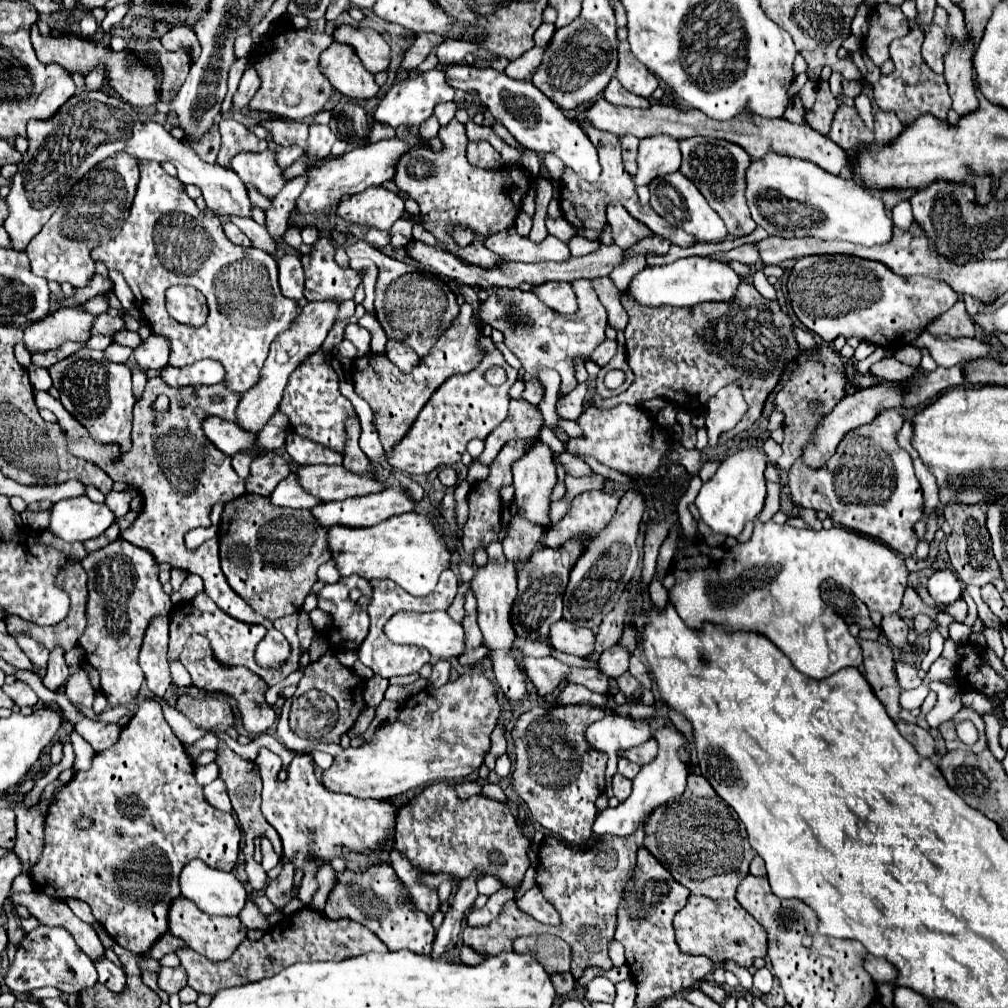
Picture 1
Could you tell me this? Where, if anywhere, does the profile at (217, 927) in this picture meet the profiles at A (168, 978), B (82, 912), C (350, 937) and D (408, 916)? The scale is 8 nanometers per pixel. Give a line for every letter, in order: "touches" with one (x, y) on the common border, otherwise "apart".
A: apart
B: apart
C: touches (209, 958)
D: apart

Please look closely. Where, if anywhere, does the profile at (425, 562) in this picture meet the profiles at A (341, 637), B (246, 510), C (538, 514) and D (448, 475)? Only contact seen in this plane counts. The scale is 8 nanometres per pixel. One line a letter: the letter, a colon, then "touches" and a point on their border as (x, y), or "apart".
A: touches (356, 574)
B: touches (328, 544)
C: apart
D: apart

